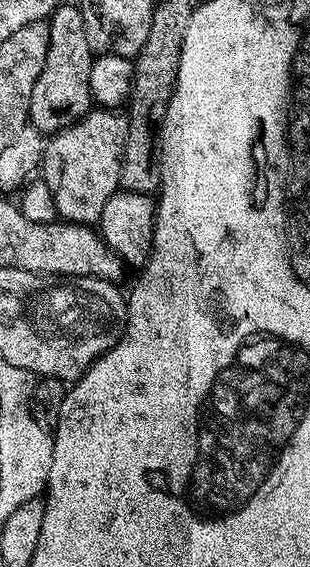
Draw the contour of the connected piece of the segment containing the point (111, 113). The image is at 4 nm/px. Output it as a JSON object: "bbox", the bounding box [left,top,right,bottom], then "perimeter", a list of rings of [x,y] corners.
{"bbox":[39,107,129,227],"perimeter":[[[93,107],[90,108],[85,116],[77,118],[72,125],[68,125],[65,129],[60,129],[46,140],[45,154],[41,156],[41,164],[39,166],[39,177],[50,188],[51,199],[54,200],[55,207],[57,208],[58,218],[64,219],[66,222],[74,225],[87,225],[90,227],[96,226],[100,222],[101,216],[103,215],[103,207],[107,207],[107,199],[111,199],[111,195],[118,192],[121,184],[121,156],[125,150],[125,136],[127,135],[128,126],[129,119],[124,112],[118,111],[116,108]]]}

